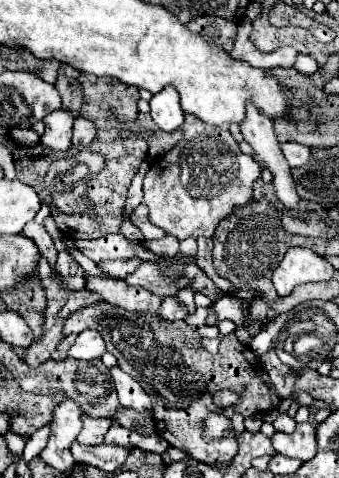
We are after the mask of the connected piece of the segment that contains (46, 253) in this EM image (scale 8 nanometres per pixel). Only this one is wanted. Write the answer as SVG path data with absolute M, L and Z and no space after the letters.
M32 220L32 222L28 222L28 224L24 226L22 234L24 234L26 238L34 240L34 244L36 244L38 250L40 250L40 254L42 254L44 258L48 258L50 264L56 262L56 254L58 254L58 252L56 252L54 242L52 242L52 238L50 238L50 234L46 232L44 226L40 226L40 224L36 224L36 222Z

